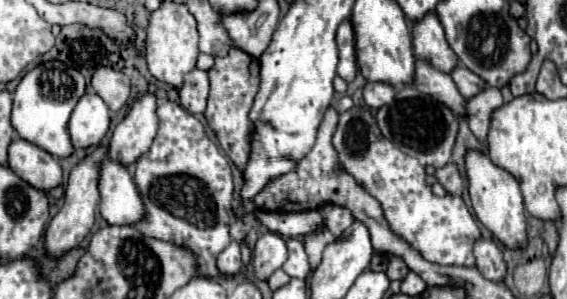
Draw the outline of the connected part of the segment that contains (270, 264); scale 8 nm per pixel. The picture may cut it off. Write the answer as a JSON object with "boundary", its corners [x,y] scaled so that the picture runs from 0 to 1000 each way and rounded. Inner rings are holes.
{"boundary":[[[469,776],[455,796],[448,836],[444,836],[444,903],[455,936],[473,936],[473,923],[497,896],[497,883],[508,863],[504,809],[487,776]]]}

